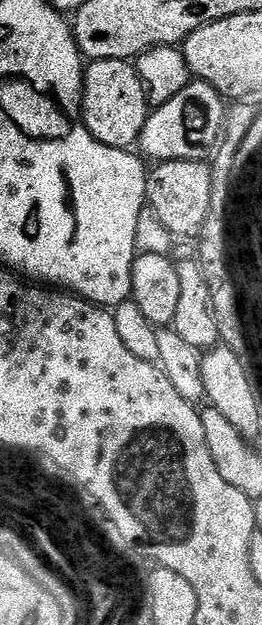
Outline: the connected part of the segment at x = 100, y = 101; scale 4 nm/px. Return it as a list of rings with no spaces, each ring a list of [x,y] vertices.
[[[98,58],[87,63],[80,108],[84,126],[96,140],[119,150],[135,147],[139,143],[140,133],[150,113],[148,97],[136,67],[123,58]]]

